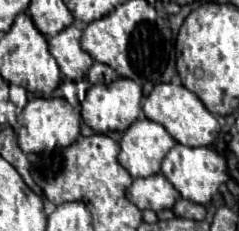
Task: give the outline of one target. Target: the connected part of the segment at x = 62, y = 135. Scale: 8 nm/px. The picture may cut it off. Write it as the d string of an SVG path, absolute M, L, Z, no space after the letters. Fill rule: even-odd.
M30 99L17 120L17 141L24 153L40 153L44 149L50 151L54 147L68 147L80 135L80 115L72 109L72 105L66 99Z

